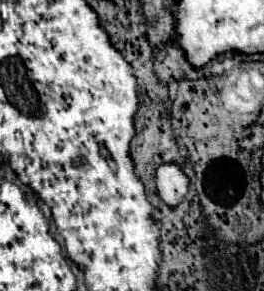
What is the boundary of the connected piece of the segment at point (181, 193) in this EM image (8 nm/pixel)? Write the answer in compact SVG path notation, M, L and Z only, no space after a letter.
M162 163L156 169L158 195L166 205L170 205L170 207L180 205L188 193L188 185L190 185L190 177L184 173L182 165Z

